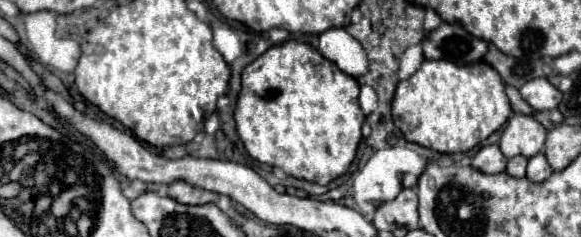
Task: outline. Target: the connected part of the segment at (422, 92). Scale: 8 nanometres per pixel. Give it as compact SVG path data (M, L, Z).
M445 59L423 61L405 81L399 81L393 99L393 121L403 137L439 153L465 153L503 127L511 115L505 85L485 61L455 65Z

